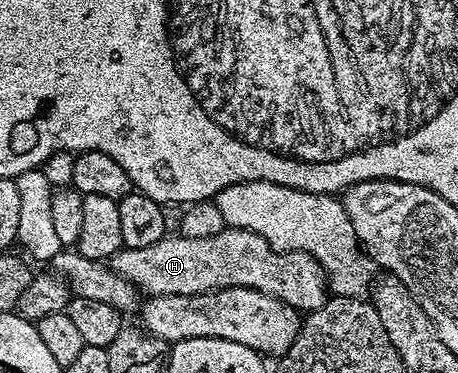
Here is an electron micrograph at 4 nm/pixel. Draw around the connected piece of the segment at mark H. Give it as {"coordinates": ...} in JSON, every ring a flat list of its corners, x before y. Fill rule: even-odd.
{"coordinates":[[224,227,219,234,209,238,168,235,153,243,153,247,122,248,109,258,109,264,118,277,124,277,140,294,147,297,197,295,213,293,216,289,259,289,300,311,320,309,329,299,329,278,317,259,308,253,279,253,268,241,261,239,261,235,248,229]]}

